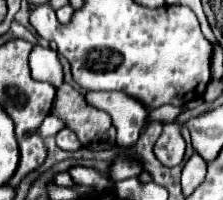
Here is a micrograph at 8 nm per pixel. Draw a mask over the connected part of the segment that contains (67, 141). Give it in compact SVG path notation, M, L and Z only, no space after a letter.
M69 128L61 130L61 132L59 132L55 138L57 138L57 146L59 146L59 148L63 148L63 150L73 152L73 150L79 150L79 148L81 148L81 144L77 142L75 132L71 132Z

